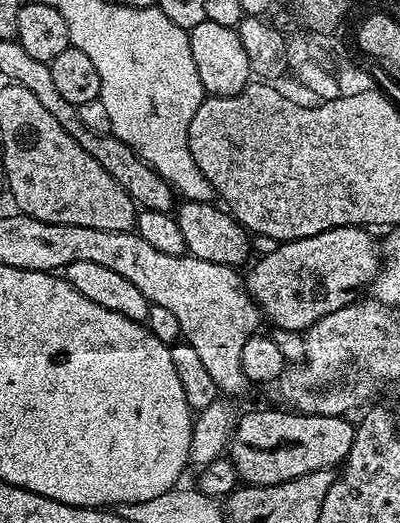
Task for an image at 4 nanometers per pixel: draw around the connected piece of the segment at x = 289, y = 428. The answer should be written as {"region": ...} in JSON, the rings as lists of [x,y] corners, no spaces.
{"region":[[[281,409],[250,410],[243,418],[241,415],[237,419],[230,435],[228,457],[243,483],[251,486],[280,484],[308,472],[328,470],[345,463],[354,443],[355,423],[349,422],[349,417]]]}

